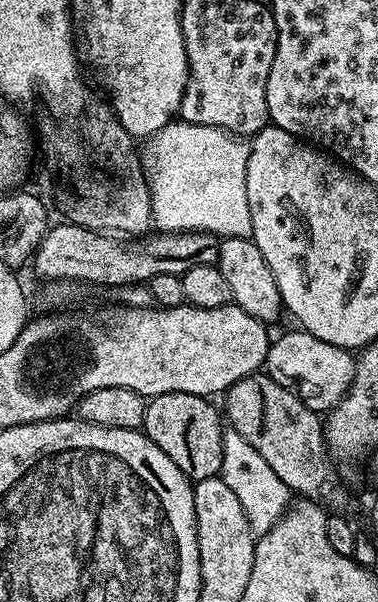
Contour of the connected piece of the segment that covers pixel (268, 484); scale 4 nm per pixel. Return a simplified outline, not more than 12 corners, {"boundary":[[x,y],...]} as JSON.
{"boundary":[[223,432],[219,474],[251,532],[269,532],[292,492],[257,448]]}

